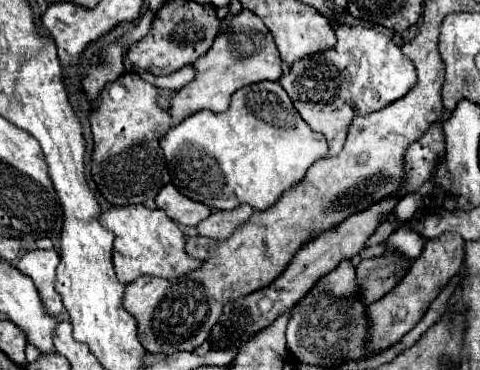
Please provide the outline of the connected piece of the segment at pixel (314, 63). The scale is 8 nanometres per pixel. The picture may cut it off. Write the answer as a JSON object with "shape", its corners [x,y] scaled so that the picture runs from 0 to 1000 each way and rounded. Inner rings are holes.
{"shape":[[[708,68],[700,100],[696,132],[617,165],[613,181],[583,208],[583,230],[604,257],[629,322],[683,376],[683,424],[696,424],[713,403],[725,343],[742,311],[763,311],[813,284],[842,262],[867,224],[858,165],[838,149],[833,127],[804,89],[775,73]]]}

